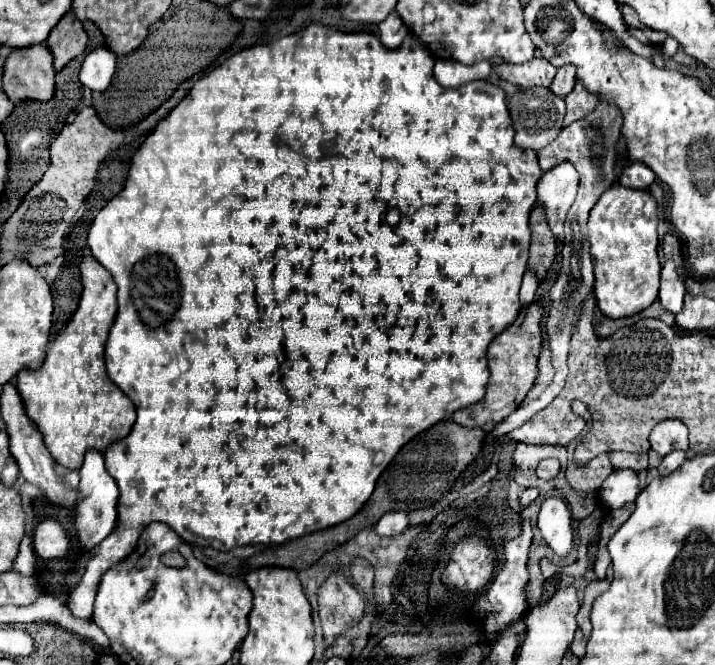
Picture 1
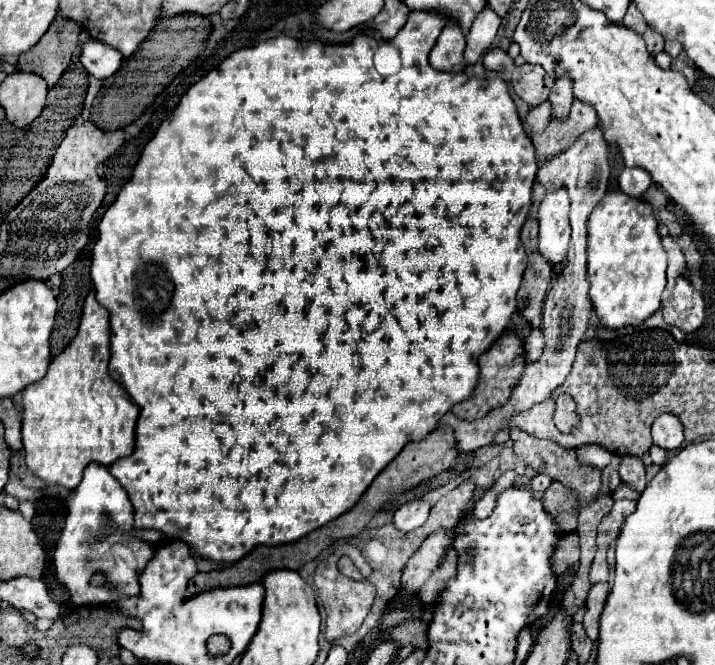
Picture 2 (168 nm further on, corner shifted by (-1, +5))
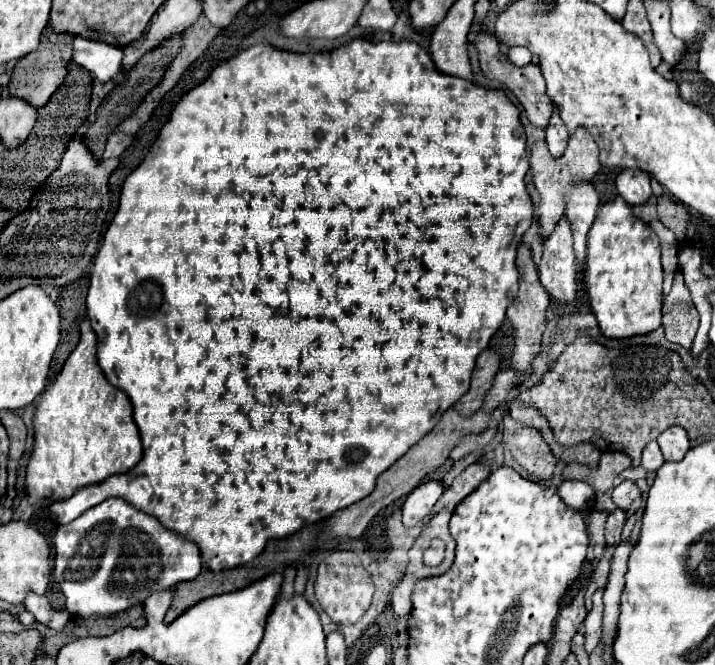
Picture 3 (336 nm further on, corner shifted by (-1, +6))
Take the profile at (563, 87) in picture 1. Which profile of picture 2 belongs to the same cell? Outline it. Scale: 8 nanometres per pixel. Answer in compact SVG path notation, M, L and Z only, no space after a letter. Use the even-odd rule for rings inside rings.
M562 76L556 80L552 92L550 92L550 104L552 104L552 118L556 120L566 120L570 114L570 106L572 106L572 82L568 82L568 76Z

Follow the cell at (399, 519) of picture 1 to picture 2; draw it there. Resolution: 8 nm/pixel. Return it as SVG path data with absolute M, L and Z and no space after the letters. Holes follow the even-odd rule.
M424 498L410 500L410 502L402 504L396 510L396 514L394 514L394 526L398 530L402 530L402 532L416 530L416 528L420 528L428 520L430 508L432 508L432 504L428 500L424 500Z

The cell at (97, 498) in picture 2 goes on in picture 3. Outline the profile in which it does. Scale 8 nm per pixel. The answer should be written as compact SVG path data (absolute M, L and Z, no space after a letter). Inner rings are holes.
M110 497L86 509L72 523L58 527L54 535L54 549L54 579L66 597L66 609L80 617L112 615L132 605L140 605L150 593L158 589L168 589L180 581L196 579L202 569L200 551L196 545L192 545L192 541L184 541L174 533L168 533L152 515L138 511L120 497Z

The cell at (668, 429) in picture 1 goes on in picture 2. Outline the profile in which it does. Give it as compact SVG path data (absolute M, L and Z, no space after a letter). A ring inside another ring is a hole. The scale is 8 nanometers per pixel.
M672 414L658 416L656 422L652 424L652 438L654 438L656 446L660 446L668 452L674 452L674 450L682 448L684 446L682 422Z

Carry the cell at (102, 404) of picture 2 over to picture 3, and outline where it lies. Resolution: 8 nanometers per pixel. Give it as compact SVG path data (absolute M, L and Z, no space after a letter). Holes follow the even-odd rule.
M88 319L80 323L80 343L66 359L62 371L36 399L32 417L34 449L26 467L30 503L68 499L76 489L102 483L110 475L126 473L142 457L138 427L132 419L128 395L110 385L98 367L98 337Z

